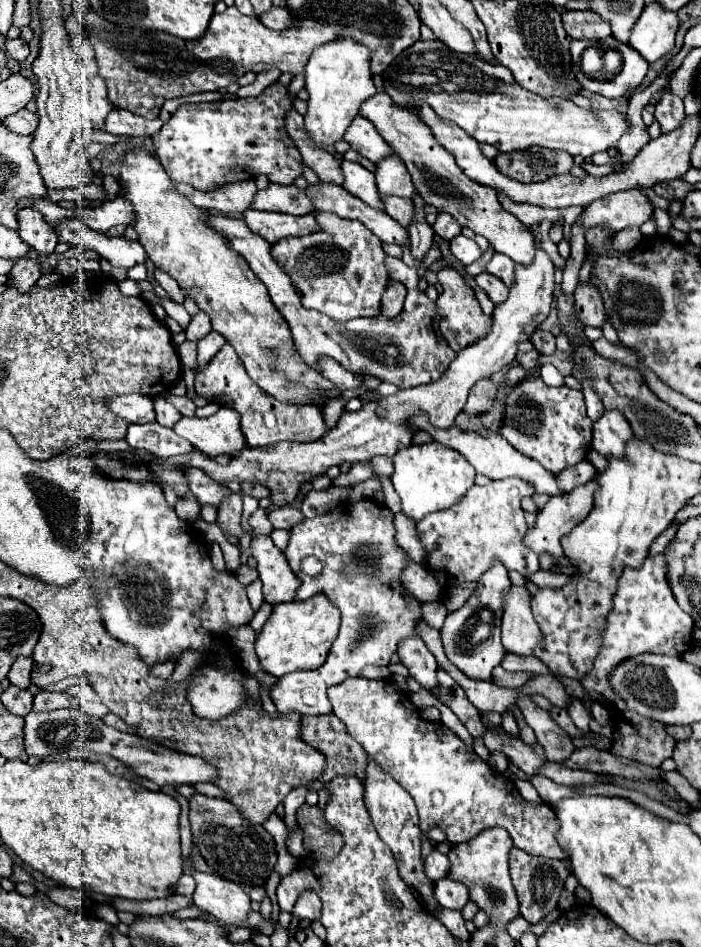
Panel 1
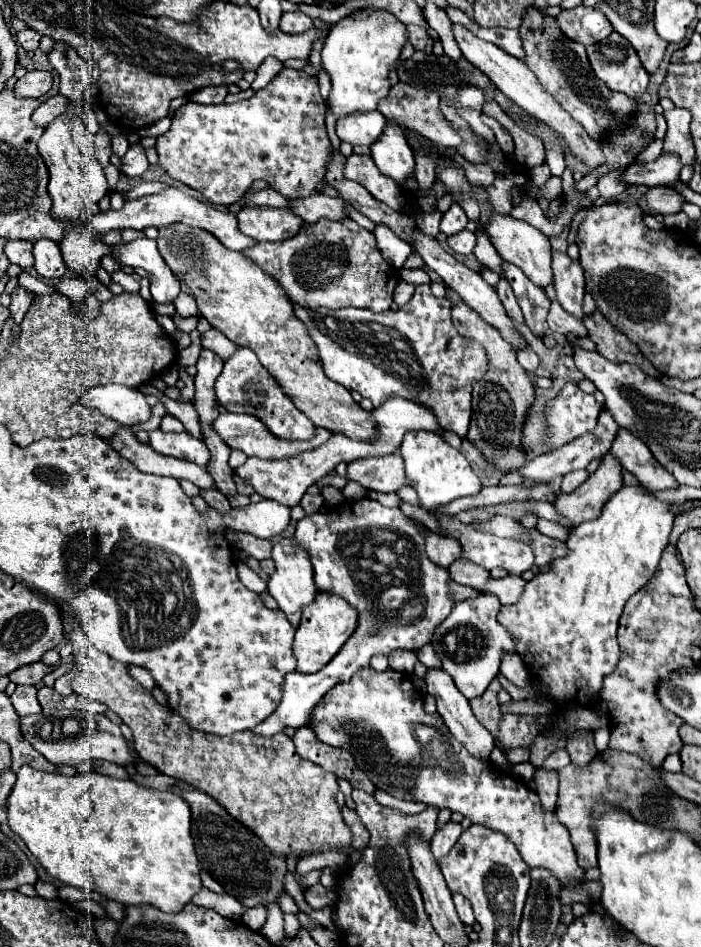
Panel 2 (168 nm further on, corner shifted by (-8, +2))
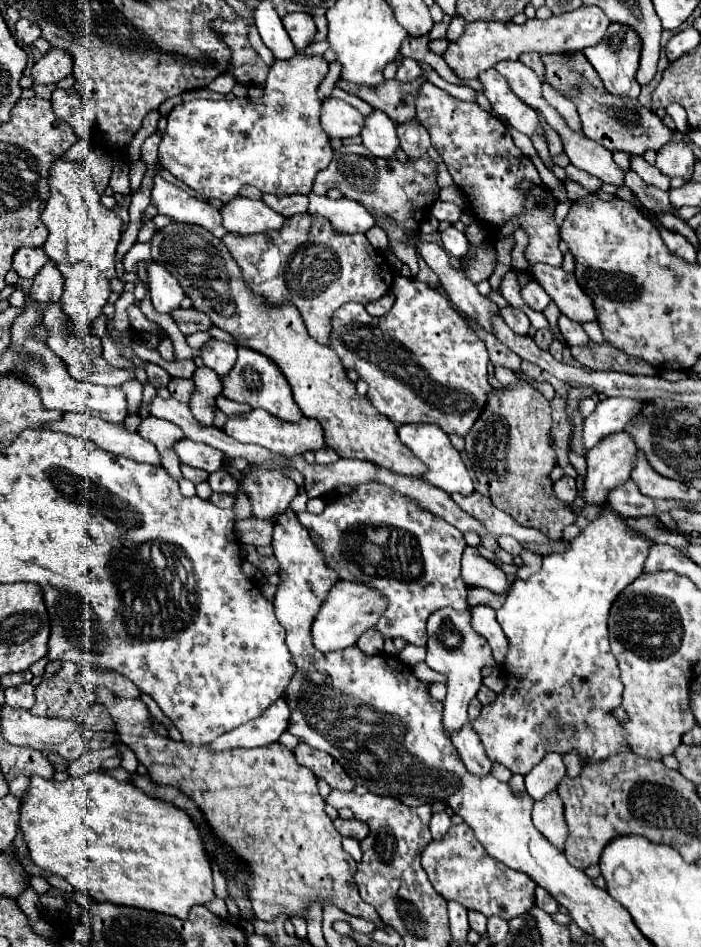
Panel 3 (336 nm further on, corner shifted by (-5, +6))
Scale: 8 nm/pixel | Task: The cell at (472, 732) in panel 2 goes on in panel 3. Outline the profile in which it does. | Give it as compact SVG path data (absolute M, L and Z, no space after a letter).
M466 723L456 735L452 735L452 743L458 749L464 765L474 775L488 775L492 769L492 761L488 759L484 745L480 743L480 737L476 737L476 731L472 731L472 725Z

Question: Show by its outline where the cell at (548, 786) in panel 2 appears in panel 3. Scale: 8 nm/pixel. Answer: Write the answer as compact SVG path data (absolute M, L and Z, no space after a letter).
M550 791L544 799L534 803L532 821L534 821L534 827L544 837L548 837L556 847L564 849L568 829L566 829L566 823L564 823L562 799L560 799L560 795L556 791Z

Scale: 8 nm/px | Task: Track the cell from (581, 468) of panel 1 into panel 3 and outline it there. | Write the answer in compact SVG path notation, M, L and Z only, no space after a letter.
M564 475L562 479L558 479L558 481L554 483L554 493L556 493L556 497L562 499L564 503L572 503L572 501L576 499L576 493L578 493L578 491L576 491L576 479Z

